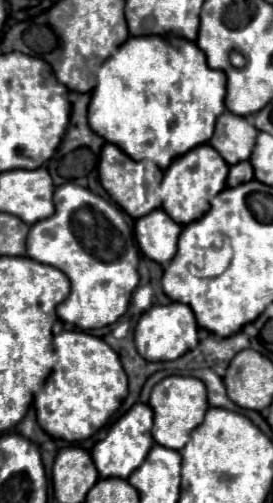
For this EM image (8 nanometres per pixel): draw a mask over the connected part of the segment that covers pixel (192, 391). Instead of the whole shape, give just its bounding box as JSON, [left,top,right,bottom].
[149,376,209,450]

